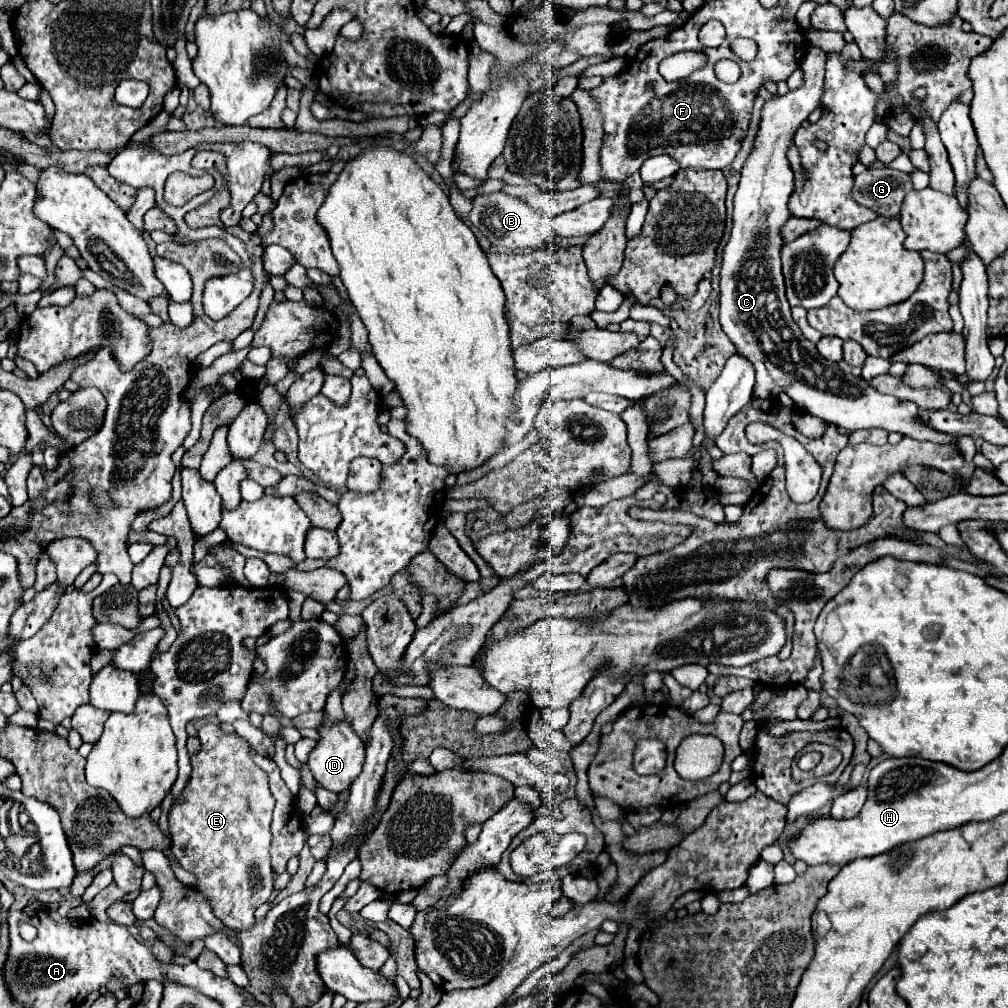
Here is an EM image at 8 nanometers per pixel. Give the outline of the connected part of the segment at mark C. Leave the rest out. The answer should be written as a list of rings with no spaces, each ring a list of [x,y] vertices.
[[[812,46],[808,47],[800,65],[804,73],[805,85],[803,85],[801,89],[797,89],[797,91],[789,91],[785,97],[779,97],[779,95],[773,97],[773,99],[767,101],[765,107],[763,107],[759,135],[757,135],[755,147],[753,147],[753,151],[751,151],[751,155],[749,155],[749,159],[747,159],[747,163],[745,163],[745,167],[743,167],[741,181],[739,181],[739,189],[737,189],[737,193],[735,193],[733,229],[731,229],[731,237],[729,237],[729,241],[727,241],[727,245],[725,245],[725,251],[723,251],[723,265],[721,265],[721,309],[719,309],[719,313],[721,313],[721,327],[723,327],[725,335],[731,339],[731,343],[735,345],[737,353],[739,353],[741,357],[745,357],[747,361],[751,361],[751,365],[755,367],[755,387],[753,387],[753,397],[759,397],[759,399],[773,399],[773,397],[777,397],[779,393],[787,393],[787,395],[795,401],[795,405],[797,405],[801,411],[807,411],[807,413],[811,413],[811,415],[817,415],[817,417],[821,417],[823,421],[829,421],[829,423],[833,423],[833,425],[837,425],[837,427],[843,427],[843,429],[847,429],[847,431],[879,427],[879,429],[885,429],[885,431],[889,431],[889,433],[891,433],[891,431],[897,431],[897,433],[901,433],[901,435],[905,435],[905,437],[911,437],[911,439],[917,439],[917,441],[931,441],[931,443],[939,443],[939,445],[951,445],[953,449],[957,449],[957,451],[961,453],[961,449],[959,449],[959,437],[945,435],[945,433],[941,433],[941,431],[935,431],[931,425],[923,423],[923,421],[919,419],[919,407],[917,407],[915,403],[911,403],[911,401],[899,401],[899,399],[893,397],[893,395],[883,395],[883,393],[875,391],[863,377],[853,377],[853,375],[849,375],[849,373],[843,373],[843,371],[839,369],[837,363],[831,363],[831,361],[823,359],[823,357],[817,353],[815,345],[809,343],[809,341],[803,337],[801,329],[793,323],[791,309],[789,309],[789,303],[787,303],[787,297],[785,297],[783,273],[781,273],[781,245],[783,245],[783,239],[779,237],[779,227],[791,217],[791,215],[789,215],[789,209],[787,209],[787,201],[789,201],[789,197],[791,197],[791,193],[793,193],[793,189],[795,189],[795,187],[793,187],[793,171],[791,171],[791,165],[789,165],[785,153],[787,153],[787,149],[789,149],[789,145],[791,145],[791,141],[793,141],[793,133],[795,133],[795,131],[801,127],[801,123],[803,123],[803,121],[805,121],[805,119],[821,105],[821,97],[823,97],[823,93],[825,93],[824,75],[826,60],[827,54],[822,49]]]

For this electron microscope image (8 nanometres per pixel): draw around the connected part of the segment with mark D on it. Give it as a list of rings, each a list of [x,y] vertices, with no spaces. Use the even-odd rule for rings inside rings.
[[[347,721],[337,723],[333,727],[327,727],[323,723],[317,731],[321,735],[321,739],[319,739],[317,747],[309,753],[309,763],[307,765],[309,765],[315,781],[321,787],[325,787],[327,791],[339,795],[339,791],[347,791],[351,787],[351,783],[357,779],[359,771],[363,769],[363,751],[365,751],[365,745],[355,735],[355,731],[351,729],[351,725]]]

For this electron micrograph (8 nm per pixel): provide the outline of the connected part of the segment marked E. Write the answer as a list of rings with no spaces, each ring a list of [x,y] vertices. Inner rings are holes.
[[[207,723],[199,729],[201,751],[191,757],[193,773],[183,789],[183,795],[169,811],[169,829],[173,853],[183,869],[191,871],[197,877],[199,891],[211,901],[213,913],[223,921],[225,927],[239,933],[255,925],[255,909],[263,905],[273,891],[273,871],[269,861],[271,845],[271,813],[275,799],[269,791],[267,773],[251,761],[249,745],[237,733],[225,735],[219,725]]]

